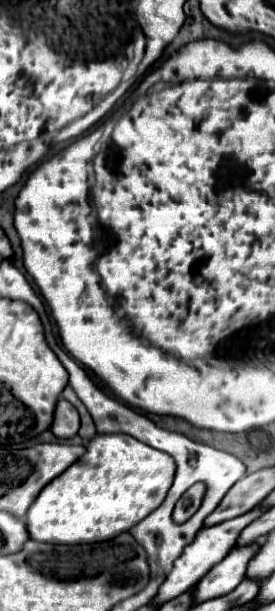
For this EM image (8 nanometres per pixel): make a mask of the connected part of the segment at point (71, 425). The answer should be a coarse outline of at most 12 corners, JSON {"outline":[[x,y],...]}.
{"outline":[[67,399],[55,407],[51,431],[59,439],[79,431],[79,413]]}

